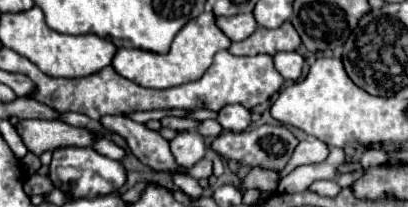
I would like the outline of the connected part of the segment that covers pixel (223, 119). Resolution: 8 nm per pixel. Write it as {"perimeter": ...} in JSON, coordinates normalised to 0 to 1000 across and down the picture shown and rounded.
{"perimeter":[[[556,507],[537,536],[532,585],[551,633],[600,633],[615,594],[615,546],[596,507]]]}

